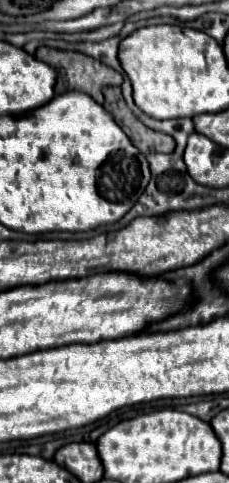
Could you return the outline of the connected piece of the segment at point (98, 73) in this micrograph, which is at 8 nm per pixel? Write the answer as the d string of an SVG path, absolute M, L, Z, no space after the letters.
M39 47L37 59L49 63L57 71L57 93L83 91L97 103L103 103L105 85L121 85L123 77L105 63L81 55L79 51L61 51L51 47Z

